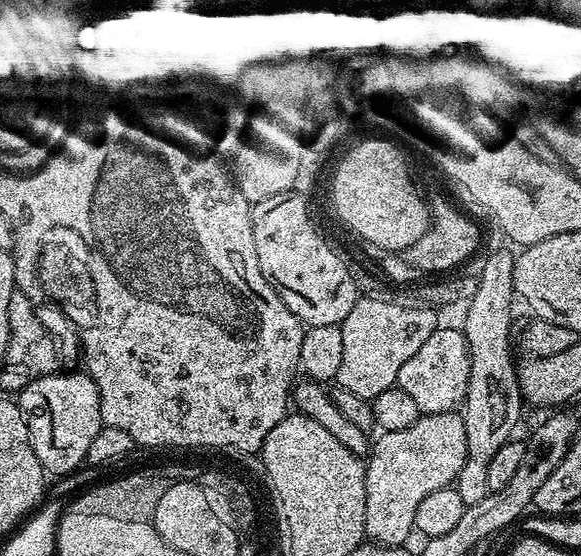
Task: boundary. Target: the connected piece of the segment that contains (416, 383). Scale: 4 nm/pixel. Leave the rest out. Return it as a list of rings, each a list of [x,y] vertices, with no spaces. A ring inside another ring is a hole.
[[[435,328],[432,334],[428,334],[428,342],[424,342],[424,346],[420,346],[420,350],[416,350],[416,354],[412,354],[412,358],[408,358],[408,362],[404,362],[403,368],[400,369],[396,386],[412,397],[419,413],[452,412],[466,399],[470,351],[465,332],[454,328]]]

